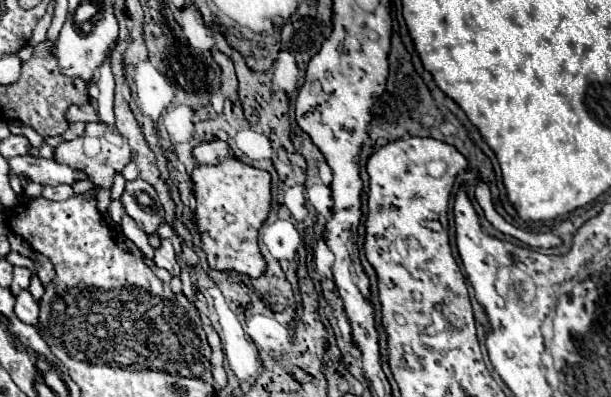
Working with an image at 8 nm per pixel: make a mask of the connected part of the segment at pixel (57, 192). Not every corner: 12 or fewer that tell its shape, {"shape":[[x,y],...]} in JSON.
{"shape":[[71,185],[45,187],[41,197],[65,201],[73,195]]}

